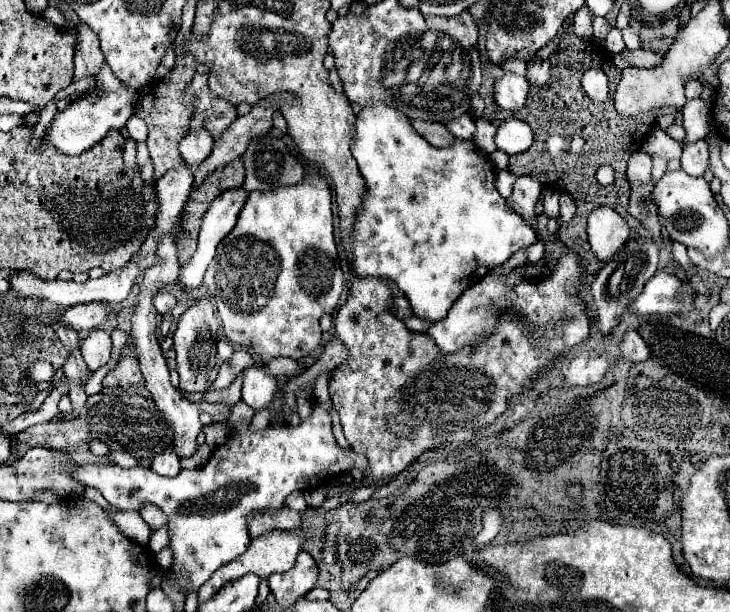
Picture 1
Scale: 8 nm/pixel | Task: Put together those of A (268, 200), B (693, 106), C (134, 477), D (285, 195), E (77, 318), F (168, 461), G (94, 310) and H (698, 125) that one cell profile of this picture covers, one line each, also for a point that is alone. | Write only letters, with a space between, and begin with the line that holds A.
A D
B H
C
E G
F

